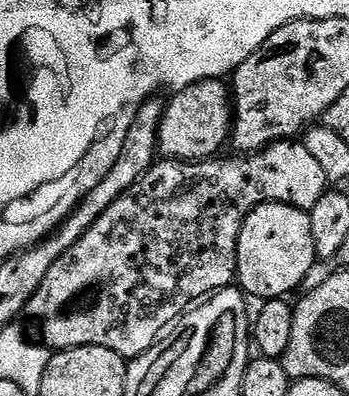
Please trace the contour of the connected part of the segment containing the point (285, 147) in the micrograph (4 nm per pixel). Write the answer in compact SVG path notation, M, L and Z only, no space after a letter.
M283 141L272 143L261 151L242 153L238 159L222 159L215 157L205 161L158 161L140 176L140 178L128 188L127 191L115 201L111 207L95 221L82 237L70 249L68 249L50 269L43 283L39 285L25 307L25 314L34 318L38 331L42 334L41 342L54 351L67 351L69 347L87 347L96 345L104 349L112 349L120 353L129 361L137 355L142 355L147 349L158 342L166 328L187 310L191 305L205 300L215 291L223 291L231 286L236 279L236 260L238 258L238 238L242 222L252 208L261 203L286 203L289 207L298 207L301 211L309 212L320 197L326 194L328 182L324 170L320 169L315 158L308 153L301 141Z

